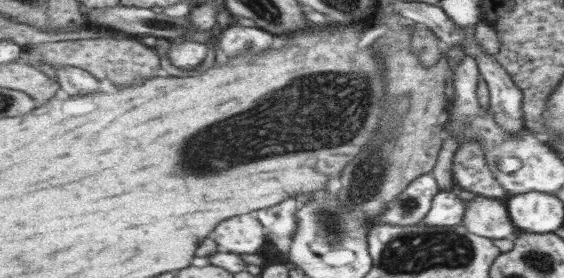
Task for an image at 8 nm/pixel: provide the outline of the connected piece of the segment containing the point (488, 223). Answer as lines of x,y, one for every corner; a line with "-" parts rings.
476,195
466,201
463,226
473,234
488,239
506,239
514,241
513,225
507,214
505,201

